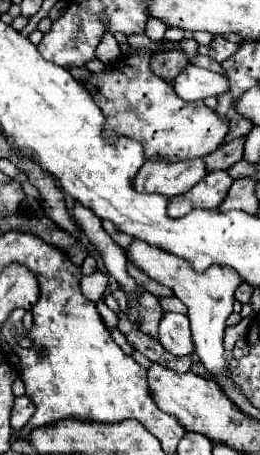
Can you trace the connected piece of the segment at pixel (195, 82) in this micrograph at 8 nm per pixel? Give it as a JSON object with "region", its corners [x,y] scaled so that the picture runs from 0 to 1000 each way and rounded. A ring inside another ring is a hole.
{"region":[[[719,141],[696,163],[665,176],[665,193],[688,215],[719,224],[788,220],[796,211],[842,211],[881,198],[881,180],[858,163],[765,149],[750,141]]]}

